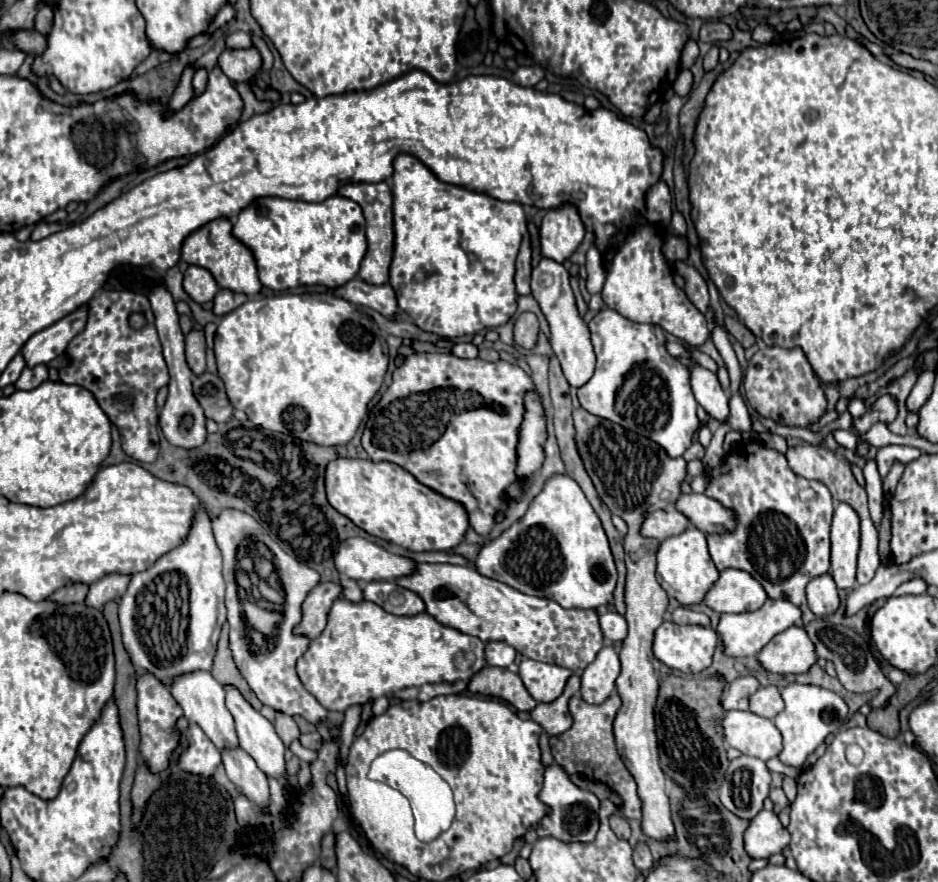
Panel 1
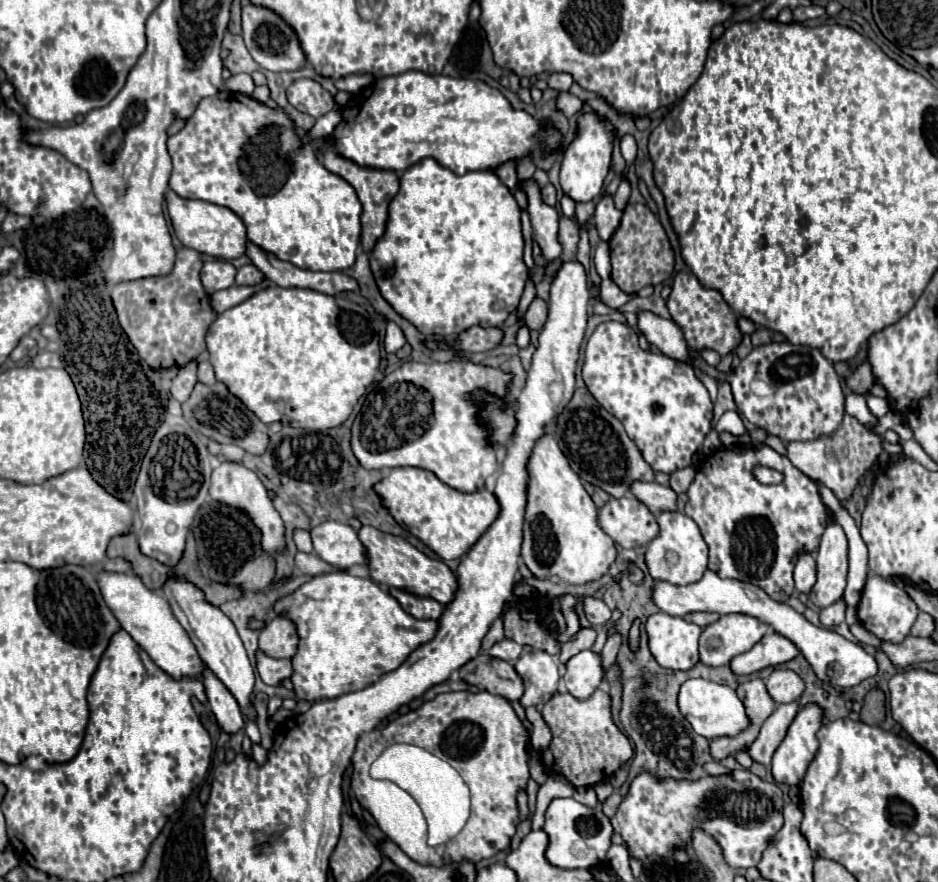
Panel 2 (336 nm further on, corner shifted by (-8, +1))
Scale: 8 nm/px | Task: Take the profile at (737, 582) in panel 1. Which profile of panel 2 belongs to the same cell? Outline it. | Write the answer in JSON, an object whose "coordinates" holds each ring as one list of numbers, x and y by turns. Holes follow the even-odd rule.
{"coordinates":[[706,570,704,576,698,582,686,584,686,586,674,586,670,582,656,580,654,586,652,586,650,598,662,612,666,612,670,616,686,616,686,614,692,614,692,612,716,612,716,614,738,612,738,614,754,616,760,622,772,626,774,632,788,638,800,650,800,654,806,658,806,662,812,666,814,674,822,682,828,682,832,686,850,688,850,686,860,684,866,678,876,676,876,672,878,672,876,658,872,654,868,654,864,650,864,646,860,646,858,642,850,642,834,630,810,624,802,614,798,614,796,610,792,610,784,602,772,600,758,586,752,586,752,584,740,582,740,580,720,578,712,570]]}

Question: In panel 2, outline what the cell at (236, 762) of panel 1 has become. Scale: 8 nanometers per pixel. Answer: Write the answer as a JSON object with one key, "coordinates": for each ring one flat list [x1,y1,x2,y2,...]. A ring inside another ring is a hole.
{"coordinates":[[206,666,202,670,202,682,204,682,204,688,206,688,210,708,216,716,220,728,228,734,234,734,236,730,240,730,244,726,242,710,240,710,236,698,232,696,232,692]]}

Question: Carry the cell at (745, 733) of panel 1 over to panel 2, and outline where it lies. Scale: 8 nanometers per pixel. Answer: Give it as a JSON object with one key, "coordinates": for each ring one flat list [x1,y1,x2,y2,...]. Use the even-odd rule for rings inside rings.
{"coordinates":[[690,678,680,686,678,708,684,714,684,718,690,722,692,730,704,738,716,738,716,736,724,736,724,734,736,736,750,724,744,704,736,696,736,692,730,686,716,684,712,680,704,680,704,678]]}

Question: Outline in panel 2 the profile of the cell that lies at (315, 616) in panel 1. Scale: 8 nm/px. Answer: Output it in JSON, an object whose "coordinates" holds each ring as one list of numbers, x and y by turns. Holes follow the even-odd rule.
{"coordinates":[[274,618,258,636,258,648,270,658,292,658,298,648,294,624,286,618]]}

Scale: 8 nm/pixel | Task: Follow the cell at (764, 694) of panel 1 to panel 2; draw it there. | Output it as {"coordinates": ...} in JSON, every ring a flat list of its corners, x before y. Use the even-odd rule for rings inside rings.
{"coordinates":[[776,668,770,674,770,678,766,680,766,688,768,688,768,694,774,698,774,702,786,704,786,702,794,702,802,696,804,682,794,670]]}

